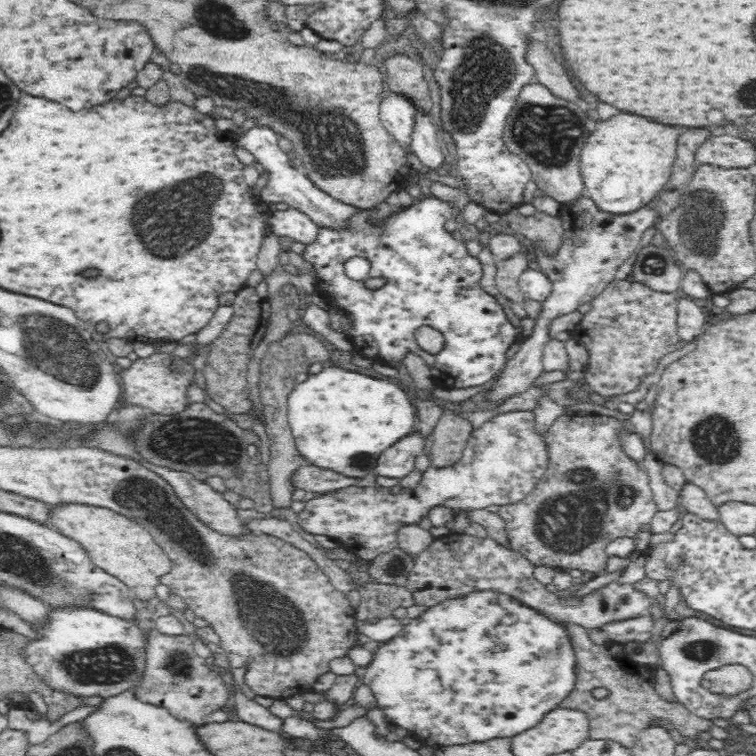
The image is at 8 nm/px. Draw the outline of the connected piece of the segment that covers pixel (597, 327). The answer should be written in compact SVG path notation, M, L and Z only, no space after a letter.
M627 278L609 282L606 288L591 300L590 310L583 314L580 323L571 331L573 338L584 345L589 352L589 361L583 374L591 391L608 398L638 390L636 386L640 384L632 382L632 378L636 378L636 370L640 374L640 368L642 368L648 375L655 370L656 364L663 356L679 349L682 345L677 333L679 299L680 293L658 292L645 284Z

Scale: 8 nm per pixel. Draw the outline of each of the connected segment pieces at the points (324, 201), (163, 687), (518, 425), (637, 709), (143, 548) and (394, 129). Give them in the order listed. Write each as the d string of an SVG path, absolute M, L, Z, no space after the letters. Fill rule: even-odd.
M254 126L246 131L243 136L234 136L235 147L249 150L258 164L262 164L264 171L268 172L268 184L262 187L260 200L263 203L285 202L307 214L317 225L331 226L332 228L342 225L351 213L355 212L355 206L343 203L320 190L303 169L297 169L283 150L279 148L278 135L274 130L266 126Z
M158 630L148 632L146 639L146 661L142 680L134 690L135 696L142 702L161 706L172 716L182 720L192 720L194 724L204 724L204 716L221 710L229 699L228 685L220 673L211 669L205 660L196 655L190 637L184 635L165 635Z
M533 411L500 413L473 429L460 460L448 468L431 468L422 476L414 489L388 487L351 486L345 489L315 496L305 502L305 507L296 516L296 522L313 535L324 535L340 542L351 554L370 561L380 552L398 547L394 530L399 524L419 523L433 507L447 506L453 511L476 510L492 504L504 506L526 498L549 468L549 452L544 435L536 427Z
M573 623L567 624L567 630L576 656L577 684L560 706L579 708L589 716L590 739L613 740L630 749L639 732L651 728L652 724L666 724L666 728L670 728L670 732L678 732L682 740L698 740L702 732L708 732L714 725L711 719L694 715L680 702L667 702L666 696L658 692L654 673L648 666L632 664L626 659L622 643L594 644L588 635L589 630ZM596 688L606 688L608 696L596 699L590 694Z
M81 504L52 506L51 522L64 536L78 542L98 568L118 577L134 593L134 597L148 602L156 596L155 588L161 584L161 576L171 571L171 560L165 550L153 539L153 536L140 524L110 509L91 507Z
M394 92L388 93L382 99L381 108L383 126L386 126L387 132L406 153L406 150L412 148L412 132L418 109L404 95Z

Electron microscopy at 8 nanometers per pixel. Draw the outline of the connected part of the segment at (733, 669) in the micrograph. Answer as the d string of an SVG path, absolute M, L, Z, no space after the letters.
M738 664L725 665L720 669L706 672L700 684L714 694L730 698L751 687L751 674Z

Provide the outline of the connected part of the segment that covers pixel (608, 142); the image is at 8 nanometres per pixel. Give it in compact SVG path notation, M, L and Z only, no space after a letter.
M618 114L612 116L610 120L598 122L596 130L590 134L590 140L586 140L579 154L578 167L583 178L584 195L590 197L598 210L612 215L628 215L652 204L669 180L670 166L674 164L676 138L678 138L678 130L674 126L654 124L644 116Z

